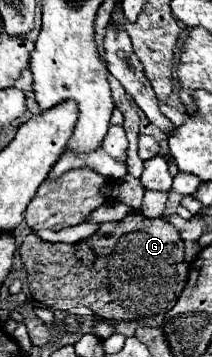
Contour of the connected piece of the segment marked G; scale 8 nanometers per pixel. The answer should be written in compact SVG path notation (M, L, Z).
M132 213L118 223L102 223L88 239L88 245L96 253L96 265L90 267L74 257L76 245L46 243L30 233L20 245L20 255L28 273L32 299L56 311L86 305L98 317L116 323L162 315L178 301L186 285L188 265L184 263L180 233L166 219L148 219Z

